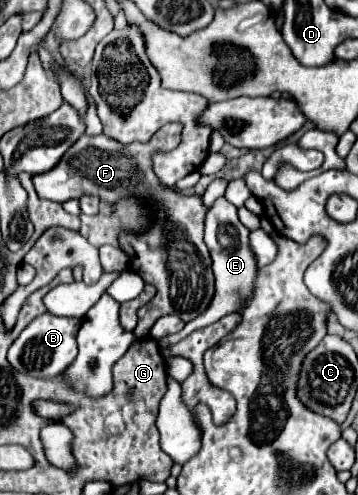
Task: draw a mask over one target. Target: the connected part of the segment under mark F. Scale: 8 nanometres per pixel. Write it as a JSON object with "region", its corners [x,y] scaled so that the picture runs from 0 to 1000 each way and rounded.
{"region":[[[497,246],[464,251],[453,255],[419,287],[369,287],[363,295],[341,295],[335,287],[318,287],[313,279],[302,279],[296,271],[274,271],[274,275],[229,275],[179,315],[173,327],[162,327],[162,335],[128,352],[106,352],[89,360],[95,380],[106,380],[112,400],[134,400],[151,408],[184,408],[196,400],[229,400],[229,396],[274,396],[285,408],[324,416],[324,408],[346,404],[346,400],[369,400],[369,404],[391,404],[408,412],[408,420],[425,420],[425,444],[419,444],[419,461],[408,469],[341,469],[330,477],[330,493],[335,501],[358,513],[363,521],[363,541],[374,549],[385,549],[402,570],[430,574],[430,582],[441,586],[436,598],[385,626],[385,659],[374,663],[380,675],[413,675],[419,663],[430,659],[430,651],[464,634],[492,634],[503,638],[514,651],[531,651],[536,642],[547,642],[553,630],[564,630],[592,598],[598,598],[598,554],[592,554],[592,529],[587,529],[587,513],[581,501],[564,485],[570,477],[570,440],[581,428],[581,416],[564,408],[564,396],[536,392],[520,396],[475,376],[464,376],[430,347],[425,339],[425,319],[436,307],[475,307],[486,303],[503,283],[508,283],[508,255]]]}

